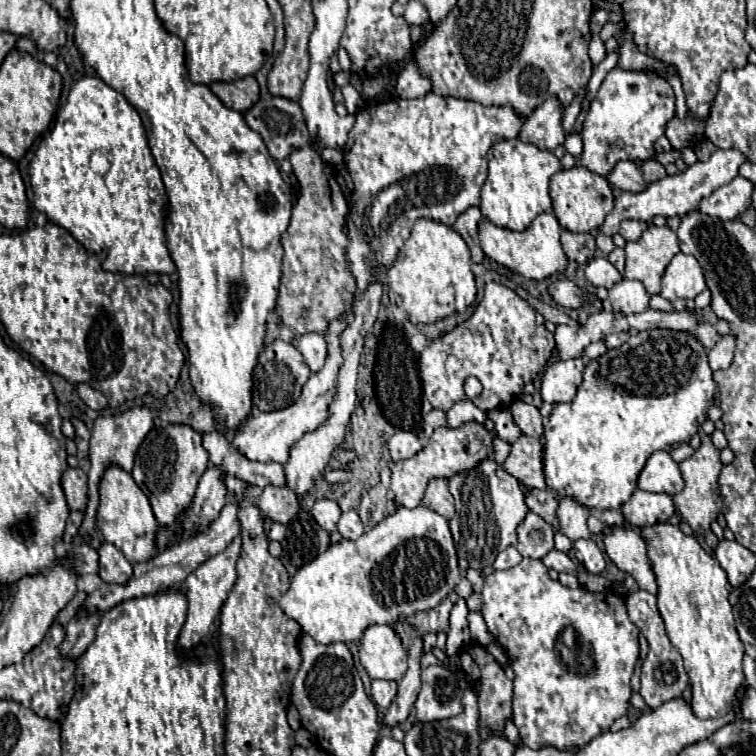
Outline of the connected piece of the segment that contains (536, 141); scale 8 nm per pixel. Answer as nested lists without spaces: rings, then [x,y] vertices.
[[[547,99],[527,117],[527,121],[521,127],[519,139],[525,143],[533,143],[539,149],[555,151],[555,147],[563,145],[565,141],[561,121],[563,121],[563,107],[559,107],[557,99]]]

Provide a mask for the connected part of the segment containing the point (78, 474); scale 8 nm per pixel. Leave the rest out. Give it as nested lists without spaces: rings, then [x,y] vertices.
[[[67,469],[63,473],[63,491],[73,511],[85,511],[87,507],[87,475],[81,469]]]

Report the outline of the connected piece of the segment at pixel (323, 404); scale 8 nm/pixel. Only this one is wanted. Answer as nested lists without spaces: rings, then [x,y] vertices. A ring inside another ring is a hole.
[[[347,311],[345,315],[341,315],[339,319],[329,321],[327,329],[325,329],[325,339],[327,339],[327,361],[325,367],[317,373],[313,373],[309,377],[309,381],[305,383],[301,397],[291,405],[285,407],[281,411],[269,411],[269,413],[257,413],[253,417],[247,419],[247,423],[237,431],[237,435],[229,441],[231,447],[235,451],[239,451],[241,455],[245,455],[249,461],[275,461],[285,465],[289,459],[289,451],[291,447],[309,431],[319,429],[327,419],[329,419],[329,405],[335,399],[335,387],[337,387],[337,373],[339,367],[343,365],[343,357],[341,357],[341,335],[347,329],[347,325],[353,321],[351,311]]]

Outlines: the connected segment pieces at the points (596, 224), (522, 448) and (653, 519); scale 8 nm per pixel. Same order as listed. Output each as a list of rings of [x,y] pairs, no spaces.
[[[575,165],[571,169],[561,169],[551,179],[551,199],[553,199],[553,211],[559,219],[561,227],[573,231],[573,233],[585,233],[599,229],[605,221],[605,215],[613,211],[615,197],[613,189],[607,183],[605,177],[589,171],[583,165]]]
[[[521,435],[519,441],[511,445],[505,471],[529,487],[547,489],[543,473],[543,443],[539,439]]]
[[[637,489],[631,499],[621,505],[619,511],[627,525],[633,525],[633,529],[641,529],[665,521],[675,513],[675,507],[669,495],[657,495]]]

